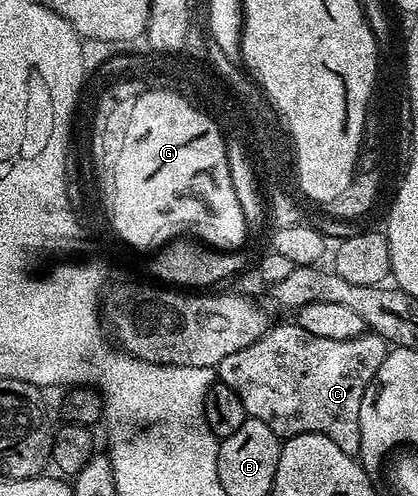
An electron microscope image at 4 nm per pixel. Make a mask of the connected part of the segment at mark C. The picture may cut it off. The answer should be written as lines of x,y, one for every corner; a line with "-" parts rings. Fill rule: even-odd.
296,322
275,323
261,338
252,342
252,346
244,346
244,350
236,350
236,354
228,354
228,358
221,360
216,369
216,376
221,383
228,386
228,390
240,394
240,402
244,402
244,410
249,419
264,422
264,426
272,429
279,438
289,438
300,434
320,434
324,438
332,438
332,442
336,442
336,446
340,446
340,450
344,450
344,454
357,457
360,450
360,402
364,398
366,387
374,380
374,375
380,370
387,351
388,345
385,338
377,336
372,331
367,331
356,338
341,340
340,338
320,338
317,334
308,334
308,330
304,330

